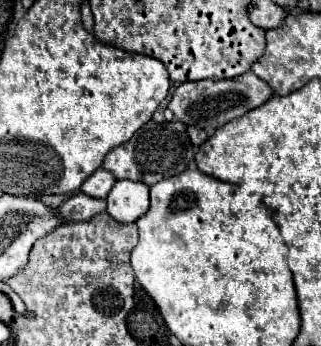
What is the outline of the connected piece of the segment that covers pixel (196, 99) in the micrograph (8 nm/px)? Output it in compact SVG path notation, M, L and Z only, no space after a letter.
M244 73L242 77L224 79L224 81L204 79L204 81L194 81L194 83L182 83L174 91L174 95L168 103L168 109L184 125L194 125L194 127L200 127L206 131L216 131L218 127L226 125L228 121L242 117L250 109L256 109L258 105L268 101L272 95L274 95L272 87L264 79L256 77L254 73Z

